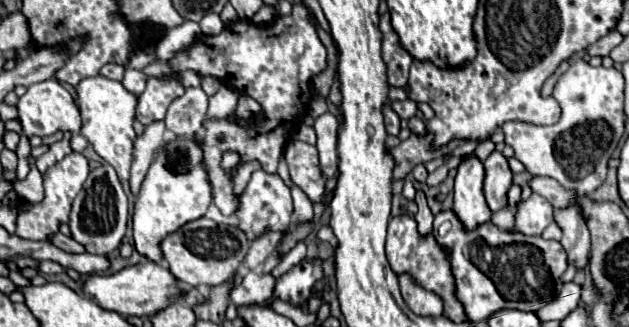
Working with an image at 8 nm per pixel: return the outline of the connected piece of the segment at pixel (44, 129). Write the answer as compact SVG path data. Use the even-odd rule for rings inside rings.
M48 79L42 83L34 83L28 87L28 91L20 97L18 105L18 117L22 121L22 134L20 143L16 147L16 155L18 155L18 167L16 167L16 179L24 181L26 175L30 173L30 165L28 165L28 156L30 154L30 135L54 135L56 131L70 131L70 133L78 133L80 131L80 111L76 109L76 103L72 99L72 95L56 81L56 79Z

